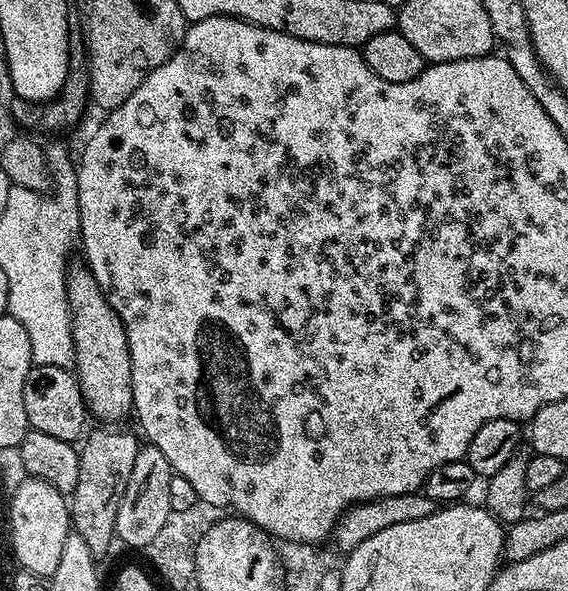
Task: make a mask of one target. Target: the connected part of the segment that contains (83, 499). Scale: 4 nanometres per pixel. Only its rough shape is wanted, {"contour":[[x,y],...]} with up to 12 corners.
{"contour":[[93,428],[79,446],[70,525],[100,559],[141,442]]}

